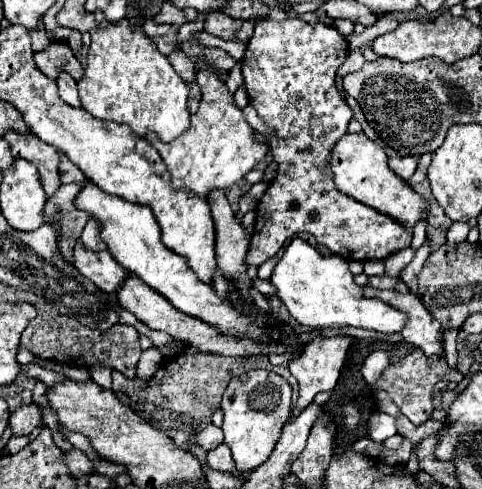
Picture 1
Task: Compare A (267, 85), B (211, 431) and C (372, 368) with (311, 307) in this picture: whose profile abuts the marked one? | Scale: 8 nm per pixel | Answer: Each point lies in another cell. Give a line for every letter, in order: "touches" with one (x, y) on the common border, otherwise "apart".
A: touches (341, 256)
B: apart
C: apart

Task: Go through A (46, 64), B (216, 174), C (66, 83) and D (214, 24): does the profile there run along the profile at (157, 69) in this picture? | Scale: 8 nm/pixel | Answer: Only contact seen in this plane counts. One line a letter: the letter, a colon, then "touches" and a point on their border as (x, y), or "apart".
A: touches (83, 74)
B: touches (173, 138)
C: touches (78, 94)
D: apart

